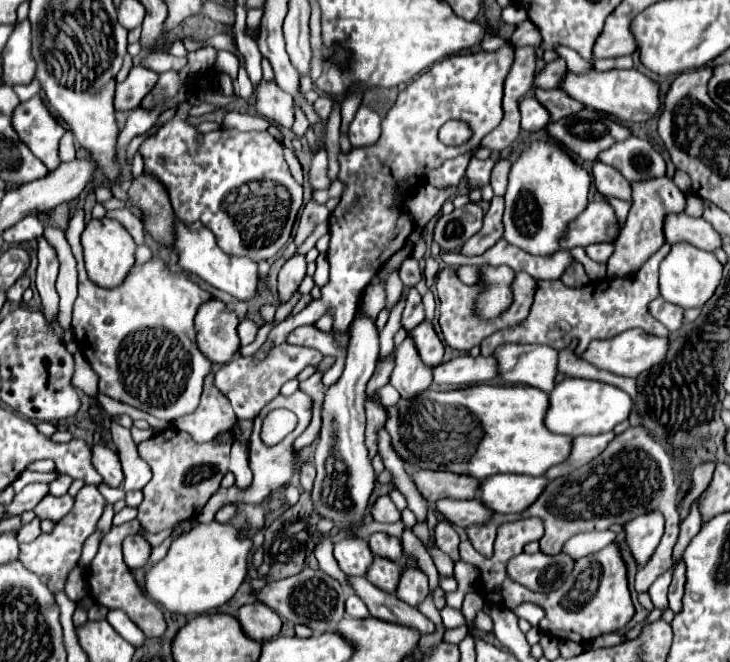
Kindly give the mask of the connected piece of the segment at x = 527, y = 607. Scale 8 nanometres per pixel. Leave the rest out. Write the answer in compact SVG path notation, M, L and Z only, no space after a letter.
M522 604L522 606L518 606L514 610L514 614L524 616L532 626L537 627L538 622L544 617L544 610L540 606L536 606L536 604Z

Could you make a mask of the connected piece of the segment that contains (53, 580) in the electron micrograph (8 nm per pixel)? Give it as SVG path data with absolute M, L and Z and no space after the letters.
M84 486L78 492L78 496L76 496L72 512L68 516L64 516L60 522L56 522L56 526L54 526L52 532L40 534L34 542L20 546L20 562L26 566L26 570L36 572L38 576L48 574L50 576L48 588L52 592L58 592L58 590L64 588L68 572L78 564L84 540L96 530L96 522L102 516L104 504L106 504L106 500L100 496L100 492L98 492L96 486Z

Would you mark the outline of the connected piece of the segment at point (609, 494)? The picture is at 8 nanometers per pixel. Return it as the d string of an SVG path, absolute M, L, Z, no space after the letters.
M628 428L626 432L618 434L610 446L594 458L590 464L570 472L568 476L552 480L544 494L522 514L500 514L494 513L494 518L488 524L482 526L470 526L466 528L470 542L474 548L490 556L494 538L498 528L504 522L516 522L524 518L540 518L544 522L544 536L540 540L540 550L544 554L558 554L568 538L592 532L592 530L608 530L612 524L628 524L638 514L646 512L660 512L666 518L666 532L660 540L660 546L656 548L650 562L638 570L636 574L636 592L648 592L652 582L668 572L672 568L672 548L678 540L680 532L680 516L678 516L678 484L672 470L672 458L666 454L664 446L656 442L644 428Z

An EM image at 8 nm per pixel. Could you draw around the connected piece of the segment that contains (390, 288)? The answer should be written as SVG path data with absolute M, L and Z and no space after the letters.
M394 272L394 274L390 276L388 286L386 286L386 292L388 292L388 302L386 302L386 306L394 304L394 302L400 298L400 294L402 294L402 282L400 282L400 278L398 278L398 272Z

